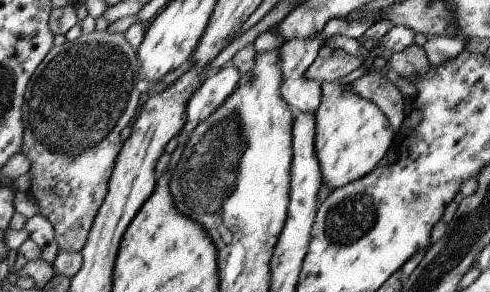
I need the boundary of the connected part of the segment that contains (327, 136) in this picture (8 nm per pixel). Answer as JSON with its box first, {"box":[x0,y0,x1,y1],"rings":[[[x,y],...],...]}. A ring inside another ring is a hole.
{"box":[314,81,395,191],"rings":[[[338,81],[322,83],[322,97],[320,101],[321,104],[318,106],[315,114],[314,147],[320,166],[322,185],[327,184],[334,191],[367,176],[372,170],[375,170],[379,160],[394,146],[395,132],[390,127],[387,117],[378,109],[378,106],[374,102],[365,100],[351,92],[351,86],[349,85],[342,85]]]}

